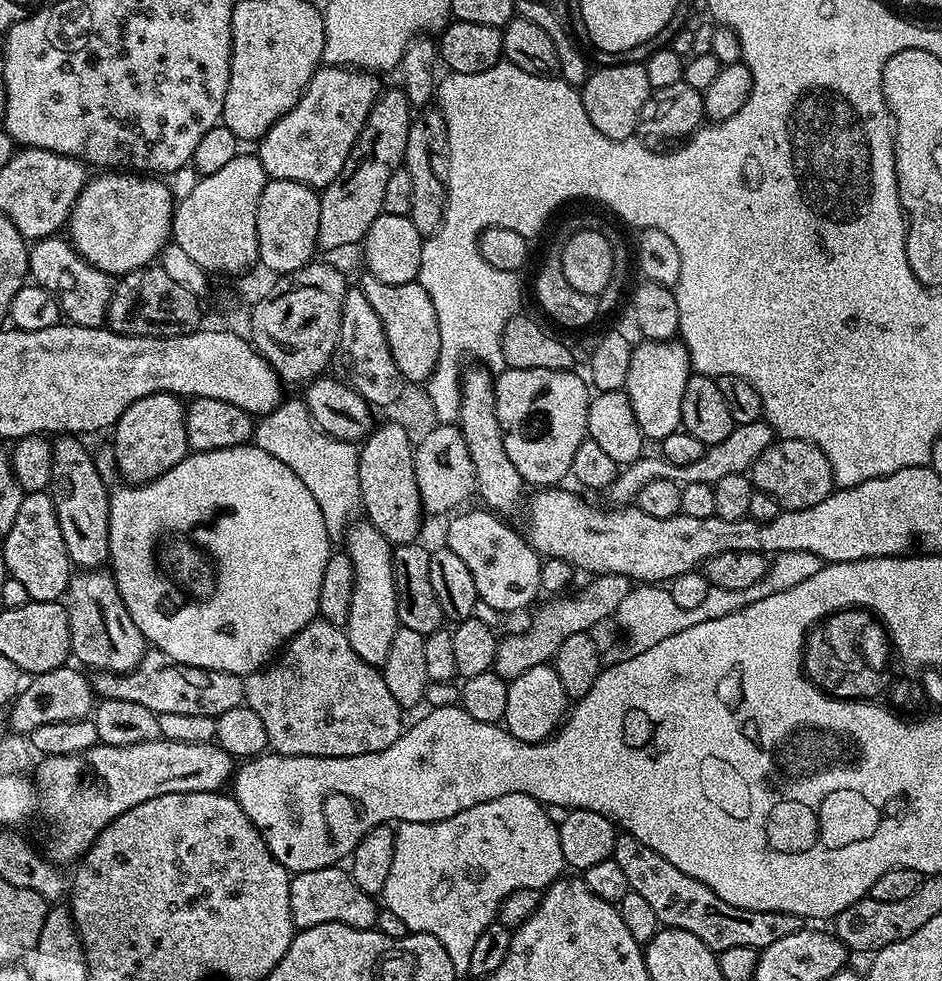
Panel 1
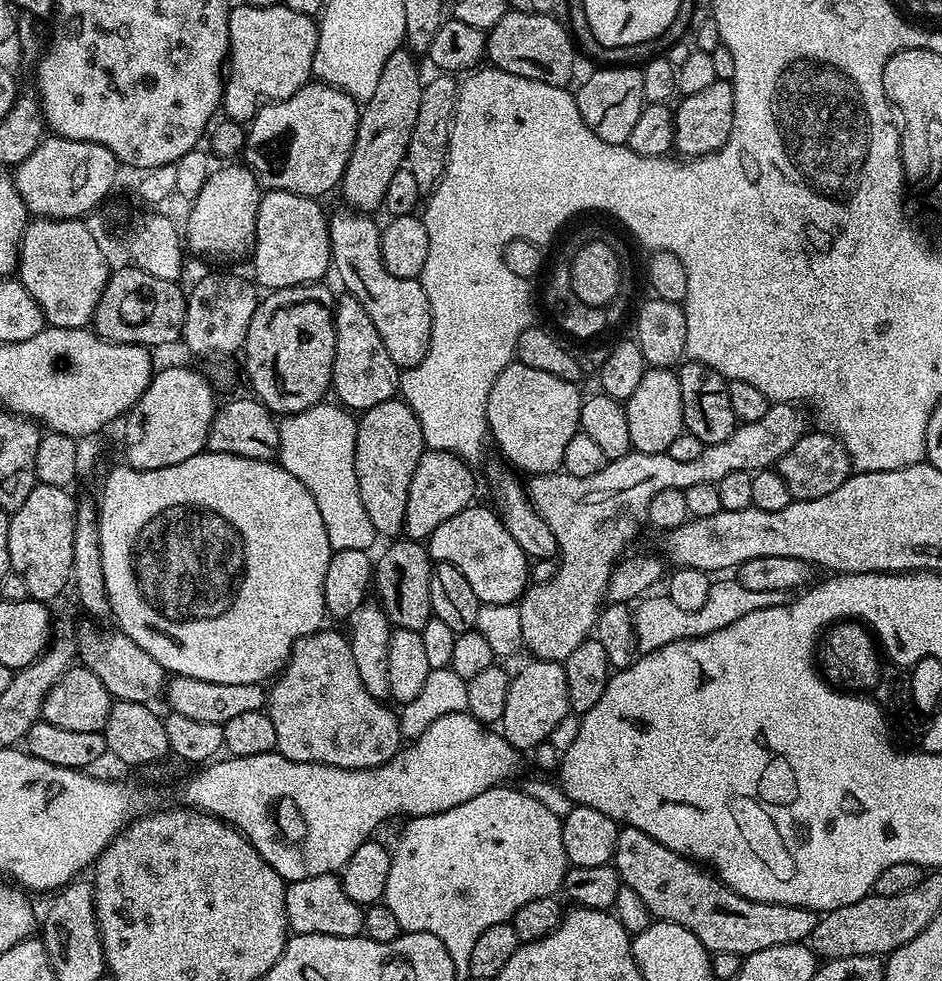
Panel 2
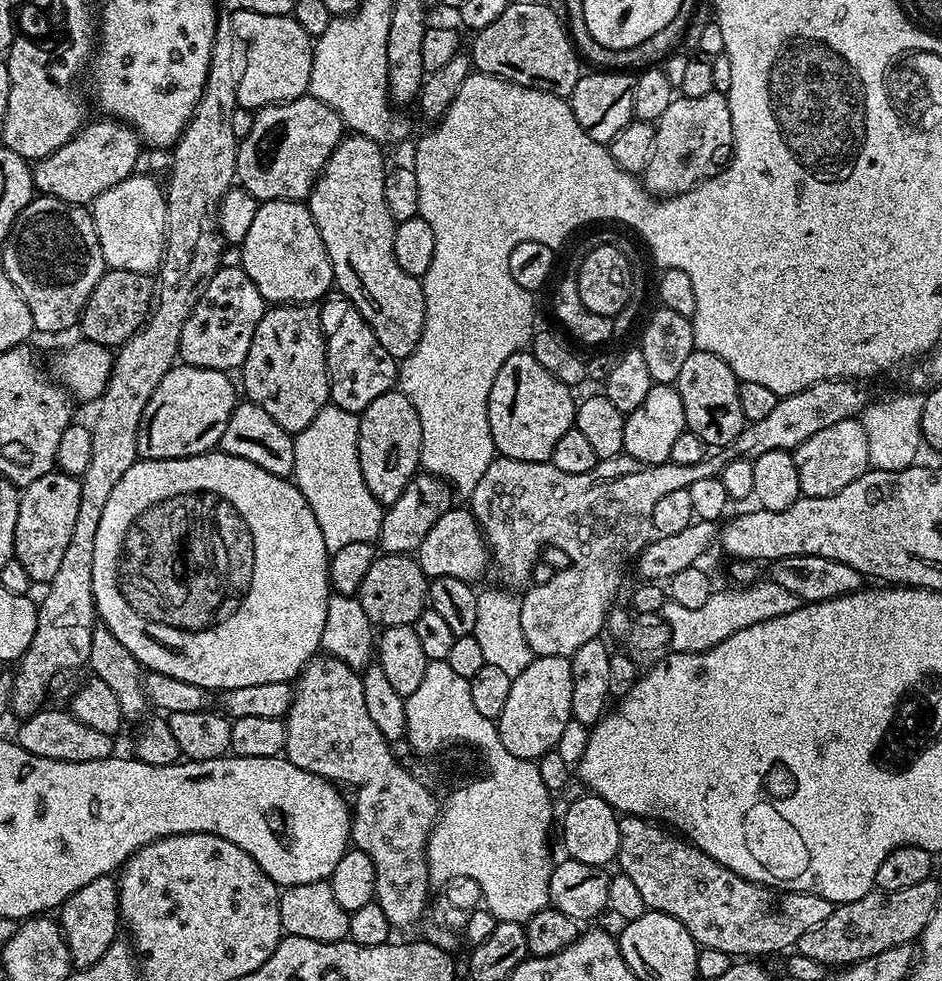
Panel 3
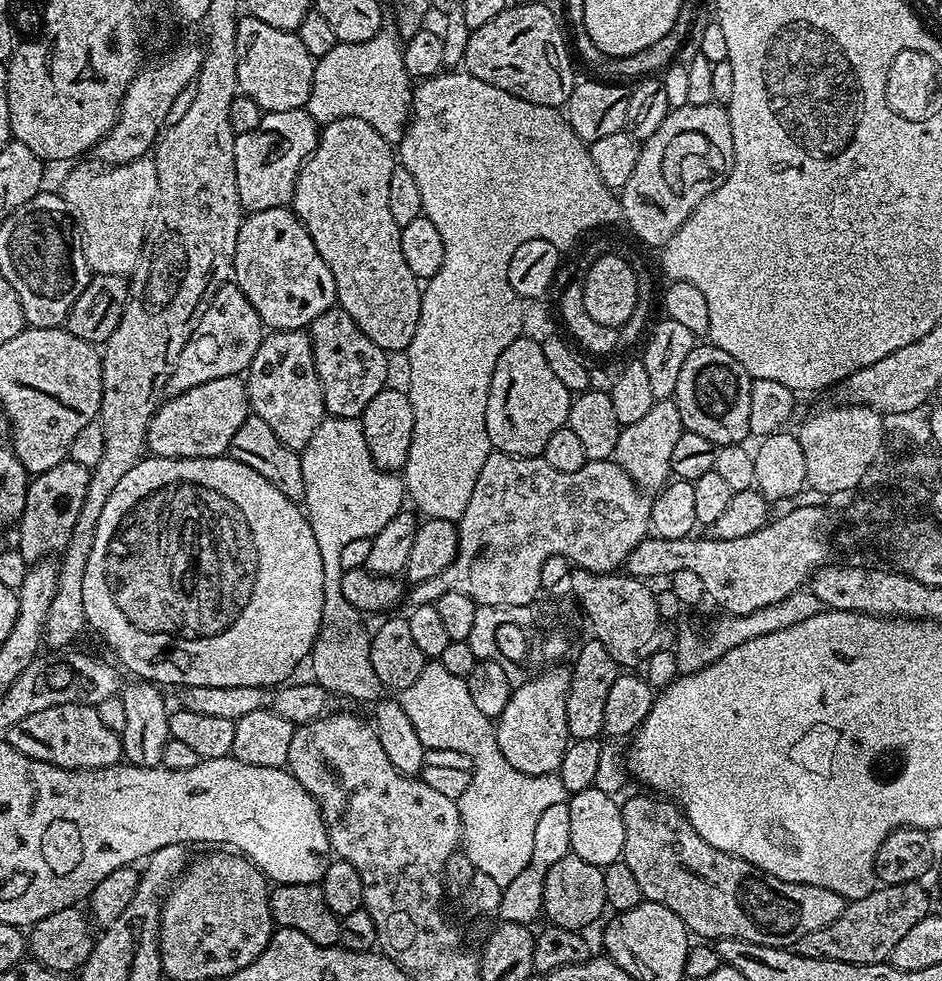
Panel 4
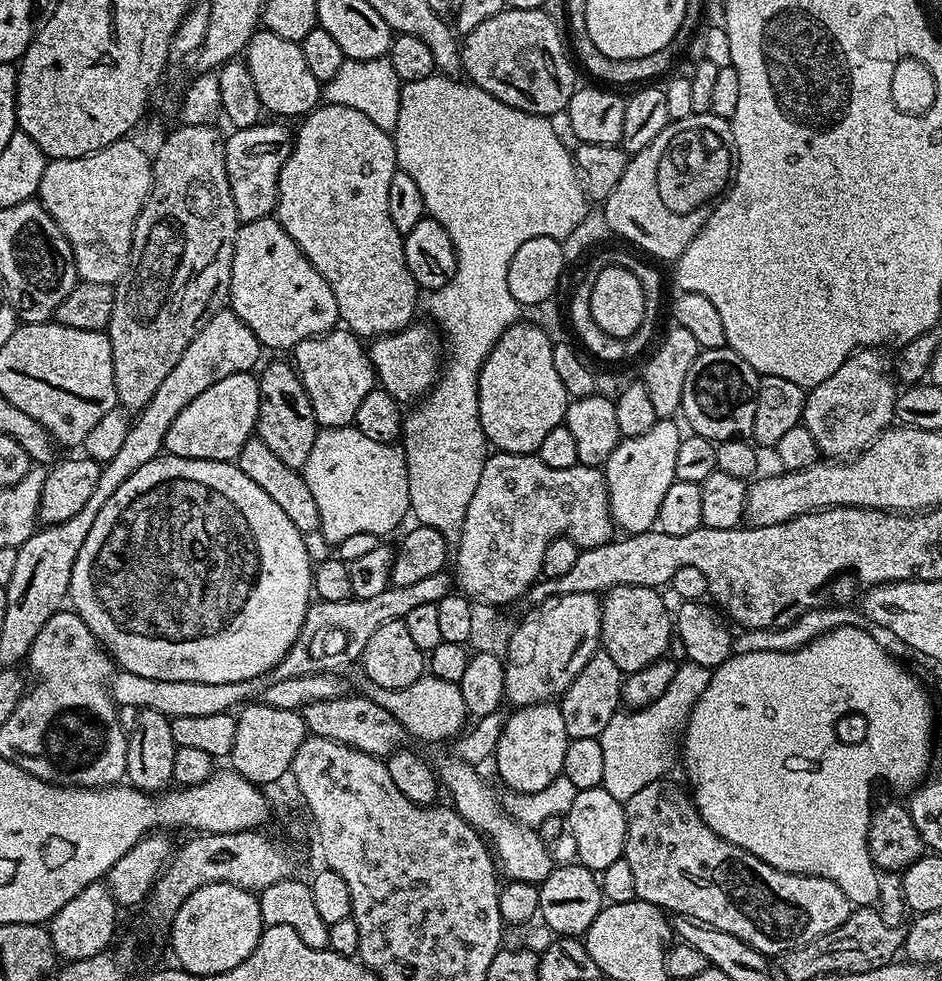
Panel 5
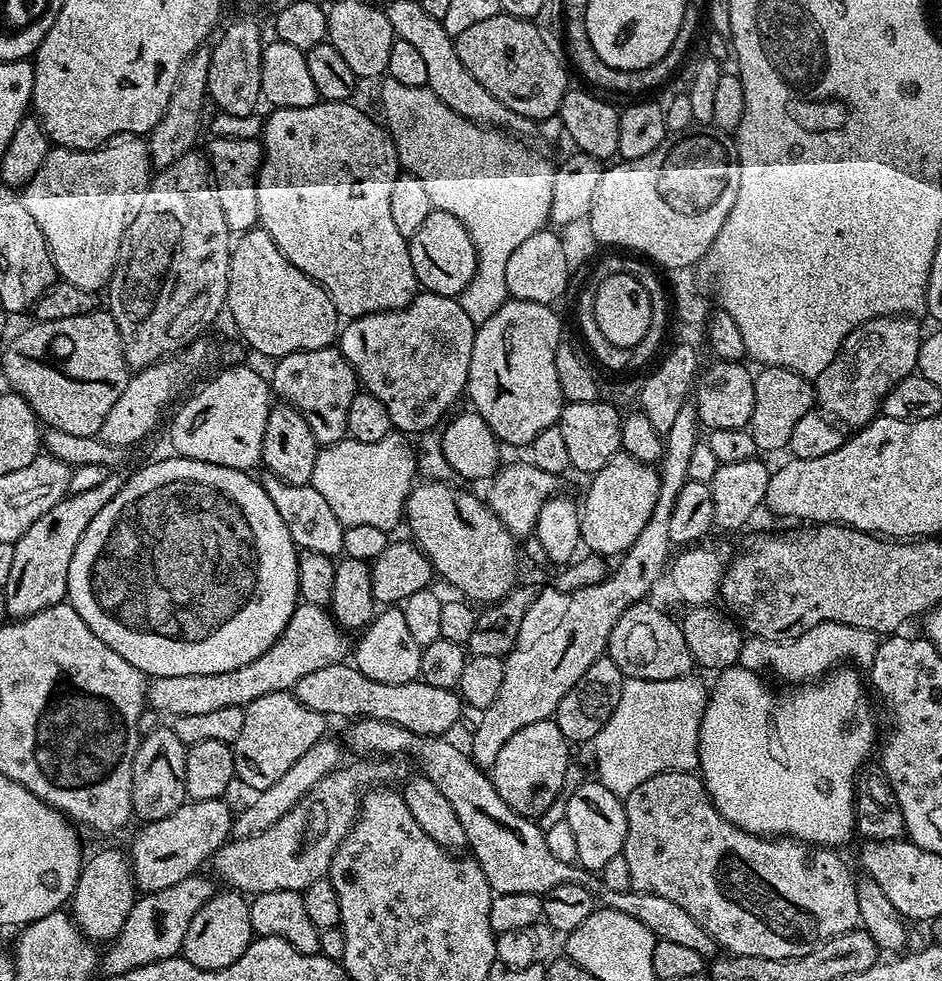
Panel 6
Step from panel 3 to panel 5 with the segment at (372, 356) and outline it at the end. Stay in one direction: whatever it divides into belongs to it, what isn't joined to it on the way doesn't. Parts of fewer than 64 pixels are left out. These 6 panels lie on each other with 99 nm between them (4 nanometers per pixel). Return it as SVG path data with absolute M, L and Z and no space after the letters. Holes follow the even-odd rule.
M337 326L320 336L306 338L291 349L290 360L310 398L314 418L320 428L347 428L355 425L362 398L377 387L376 371L365 341L347 327Z

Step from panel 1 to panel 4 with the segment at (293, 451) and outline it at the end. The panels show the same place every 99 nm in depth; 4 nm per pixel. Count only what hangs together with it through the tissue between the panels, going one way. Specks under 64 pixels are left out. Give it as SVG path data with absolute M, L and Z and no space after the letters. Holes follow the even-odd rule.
M333 416L325 418L314 430L314 438L300 453L302 462L302 482L306 482L306 490L302 501L310 526L314 530L314 539L318 542L318 554L322 554L322 582L332 594L340 590L340 559L342 550L349 542L358 538L375 536L390 518L394 518L405 507L406 489L403 479L397 473L383 472L370 458L370 450L366 446L364 425L359 419L347 420Z

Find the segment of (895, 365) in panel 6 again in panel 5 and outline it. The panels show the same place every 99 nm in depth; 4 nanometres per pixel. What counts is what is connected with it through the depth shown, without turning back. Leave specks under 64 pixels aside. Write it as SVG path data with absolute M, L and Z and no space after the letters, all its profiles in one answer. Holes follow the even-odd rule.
M862 348L853 352L846 362L842 362L842 366L838 366L838 370L834 370L834 374L818 382L805 395L802 423L806 430L810 430L810 438L814 438L821 457L851 458L875 442L885 428L893 427L898 388L892 385L893 373L888 373L888 364L880 352L883 351L876 348Z

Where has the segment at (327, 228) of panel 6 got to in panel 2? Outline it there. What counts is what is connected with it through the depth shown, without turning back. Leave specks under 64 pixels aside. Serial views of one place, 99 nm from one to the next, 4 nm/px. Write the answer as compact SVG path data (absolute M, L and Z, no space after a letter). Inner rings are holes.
M343 210L328 221L328 237L332 240L332 264L334 272L340 275L340 280L345 284L347 291L355 300L362 302L366 314L374 322L378 334L382 334L382 342L390 354L390 358L396 367L403 370L412 368L420 362L428 352L428 343L432 337L432 308L428 305L428 296L424 292L419 279L407 280L398 278L386 270L382 262L382 250L380 249L381 225L372 221L373 217L361 214L356 210Z

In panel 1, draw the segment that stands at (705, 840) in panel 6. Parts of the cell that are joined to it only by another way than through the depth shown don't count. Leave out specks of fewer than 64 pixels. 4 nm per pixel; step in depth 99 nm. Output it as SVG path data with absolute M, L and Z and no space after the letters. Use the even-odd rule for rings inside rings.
M617 835L610 858L626 873L629 889L638 893L654 909L654 914L658 914L663 927L686 930L694 934L694 938L702 938L702 942L717 954L730 950L730 946L750 946L759 950L770 946L770 942L778 942L778 938L786 938L786 934L799 932L802 927L801 917L794 914L742 910L730 906L730 902L722 902L710 886L702 886L702 882L690 878L690 874L682 874L678 866L666 862L662 854L654 854L650 846L642 846L633 836Z

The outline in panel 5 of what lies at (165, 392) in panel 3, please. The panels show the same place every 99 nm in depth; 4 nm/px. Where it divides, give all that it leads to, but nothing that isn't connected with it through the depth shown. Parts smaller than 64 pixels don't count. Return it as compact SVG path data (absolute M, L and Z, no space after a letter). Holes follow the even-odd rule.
M252 372L230 374L222 382L214 382L166 430L164 452L178 458L191 460L227 460L235 461L242 446L253 439L256 431L256 419L260 409L260 382Z

